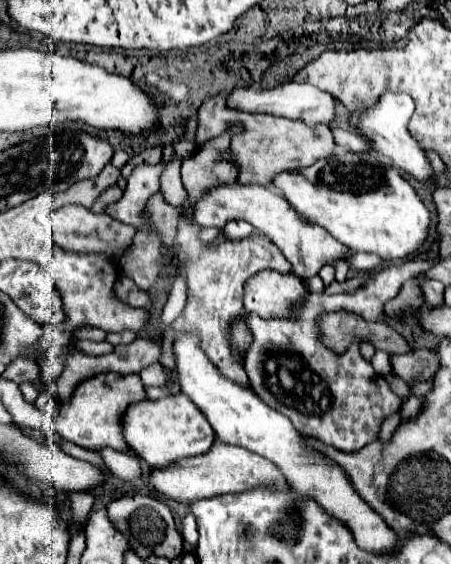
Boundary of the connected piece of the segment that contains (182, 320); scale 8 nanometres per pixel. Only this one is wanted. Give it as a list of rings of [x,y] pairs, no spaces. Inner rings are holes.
[[[190,217],[180,223],[178,237],[176,237],[176,251],[180,255],[180,261],[184,263],[186,269],[186,279],[188,279],[188,303],[182,315],[172,323],[170,331],[162,335],[162,359],[160,363],[168,369],[174,371],[174,341],[178,333],[196,333],[200,339],[200,349],[210,357],[210,361],[224,373],[228,379],[248,385],[248,377],[244,373],[244,365],[240,357],[234,355],[228,343],[230,335],[230,323],[242,313],[242,289],[248,277],[262,269],[274,269],[278,273],[290,273],[292,265],[290,261],[282,255],[282,251],[268,239],[250,235],[242,241],[226,241],[218,247],[208,247],[198,239],[198,223],[192,221]]]

